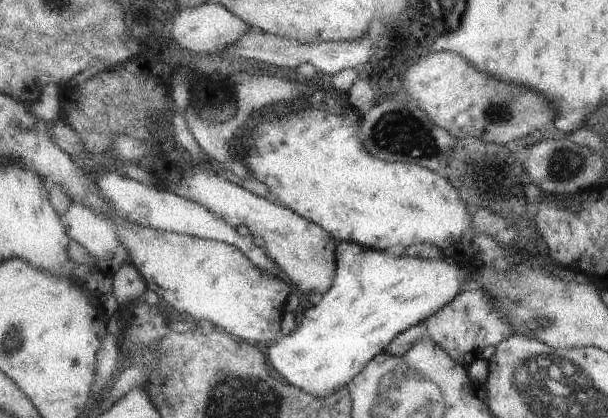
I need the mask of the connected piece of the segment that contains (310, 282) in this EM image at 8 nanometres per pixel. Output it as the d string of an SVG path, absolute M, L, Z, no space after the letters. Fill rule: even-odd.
M194 166L192 172L184 172L178 184L166 184L180 197L204 206L234 227L245 226L250 229L250 233L264 239L265 248L293 281L294 291L301 298L315 293L325 296L334 287L339 268L337 251L341 242L316 222L304 218L289 207L270 202L204 166Z

